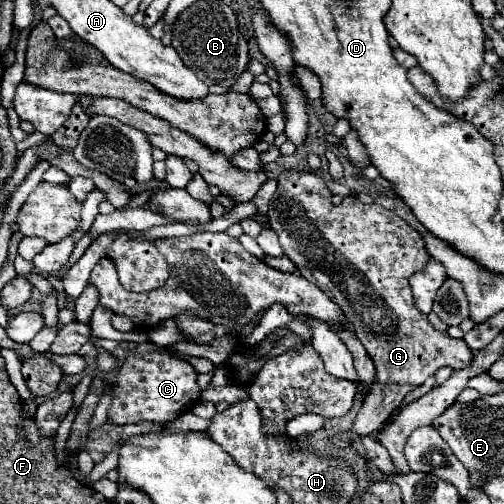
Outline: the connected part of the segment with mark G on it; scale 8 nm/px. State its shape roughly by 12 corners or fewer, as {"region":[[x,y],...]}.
{"region":[[289,170],[271,230],[375,364],[349,448],[473,352],[415,308],[395,212]]}

